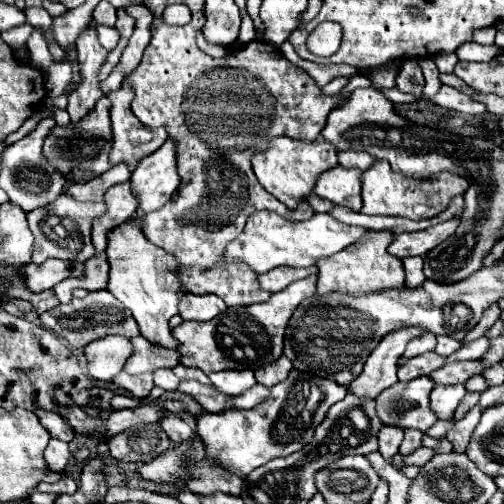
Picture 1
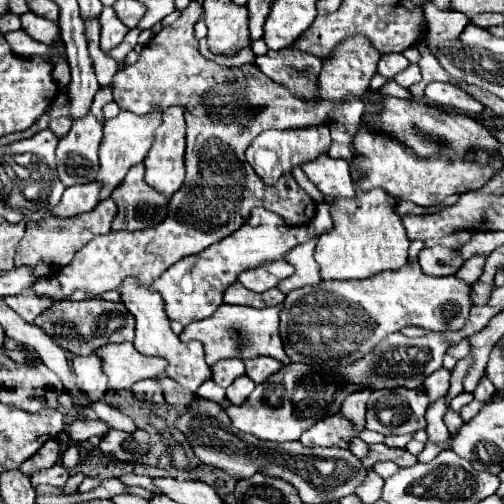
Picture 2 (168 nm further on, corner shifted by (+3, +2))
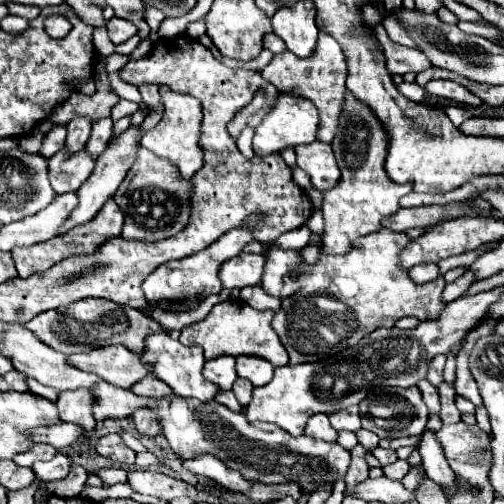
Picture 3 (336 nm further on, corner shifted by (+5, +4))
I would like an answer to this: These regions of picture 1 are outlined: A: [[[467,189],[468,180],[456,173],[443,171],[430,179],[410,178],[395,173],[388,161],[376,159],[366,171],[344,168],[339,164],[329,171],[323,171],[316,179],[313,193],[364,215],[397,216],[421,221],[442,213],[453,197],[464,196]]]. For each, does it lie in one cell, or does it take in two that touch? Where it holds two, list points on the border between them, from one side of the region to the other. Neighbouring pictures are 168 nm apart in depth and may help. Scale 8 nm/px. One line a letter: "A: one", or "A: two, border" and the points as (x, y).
A: two, border (363, 171), (360, 176), (362, 200), (360, 211)

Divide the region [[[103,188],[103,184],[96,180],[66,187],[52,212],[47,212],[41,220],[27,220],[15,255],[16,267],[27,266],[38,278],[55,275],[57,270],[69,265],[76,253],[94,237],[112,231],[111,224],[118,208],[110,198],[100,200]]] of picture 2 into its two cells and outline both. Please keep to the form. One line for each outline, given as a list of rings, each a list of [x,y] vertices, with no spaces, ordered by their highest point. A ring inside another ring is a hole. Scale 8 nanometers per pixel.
[[[100,181],[82,183],[66,187],[63,196],[52,209],[52,213],[59,217],[74,217],[83,212],[91,211],[100,202],[101,190],[104,188]]]
[[[102,199],[91,211],[83,212],[74,217],[59,217],[47,212],[41,220],[27,220],[24,236],[15,255],[16,267],[27,266],[35,272],[38,278],[55,275],[56,271],[69,265],[77,252],[84,245],[101,234],[112,231],[111,224],[118,211],[112,199]]]

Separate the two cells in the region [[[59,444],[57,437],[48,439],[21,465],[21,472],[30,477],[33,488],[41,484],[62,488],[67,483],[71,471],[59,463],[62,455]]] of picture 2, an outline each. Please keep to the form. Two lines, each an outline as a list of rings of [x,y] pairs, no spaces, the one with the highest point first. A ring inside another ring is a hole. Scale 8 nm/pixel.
[[[57,437],[48,439],[37,453],[33,454],[21,465],[21,472],[27,477],[31,477],[33,473],[45,469],[53,468],[55,464],[60,462],[61,447]]]
[[[55,464],[53,468],[37,471],[31,475],[30,480],[33,488],[41,484],[47,484],[56,488],[64,487],[70,477],[70,470],[61,465]]]

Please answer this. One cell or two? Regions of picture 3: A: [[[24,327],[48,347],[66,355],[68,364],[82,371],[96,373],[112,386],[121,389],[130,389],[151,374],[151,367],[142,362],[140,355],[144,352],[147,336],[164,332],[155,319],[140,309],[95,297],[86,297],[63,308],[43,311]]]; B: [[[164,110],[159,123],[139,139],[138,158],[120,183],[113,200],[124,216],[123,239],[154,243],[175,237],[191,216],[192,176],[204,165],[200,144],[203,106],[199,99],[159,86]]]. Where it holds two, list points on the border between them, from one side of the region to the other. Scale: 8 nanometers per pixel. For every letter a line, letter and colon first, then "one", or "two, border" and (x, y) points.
A: two, border (66, 356), (75, 352), (87, 351), (95, 347), (112, 344), (122, 344), (139, 356)
B: two, border (139, 145), (146, 147), (155, 155), (165, 157), (184, 178), (191, 179)

